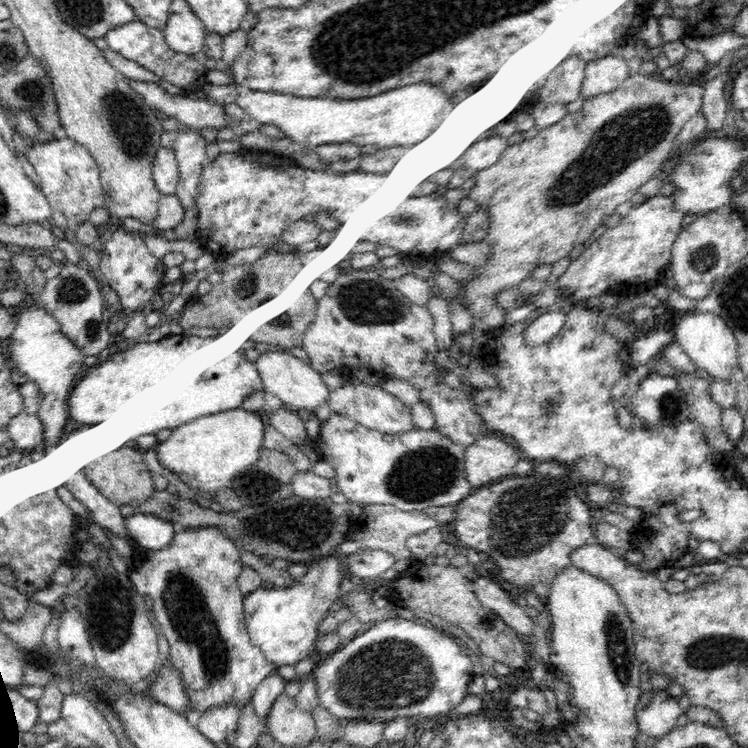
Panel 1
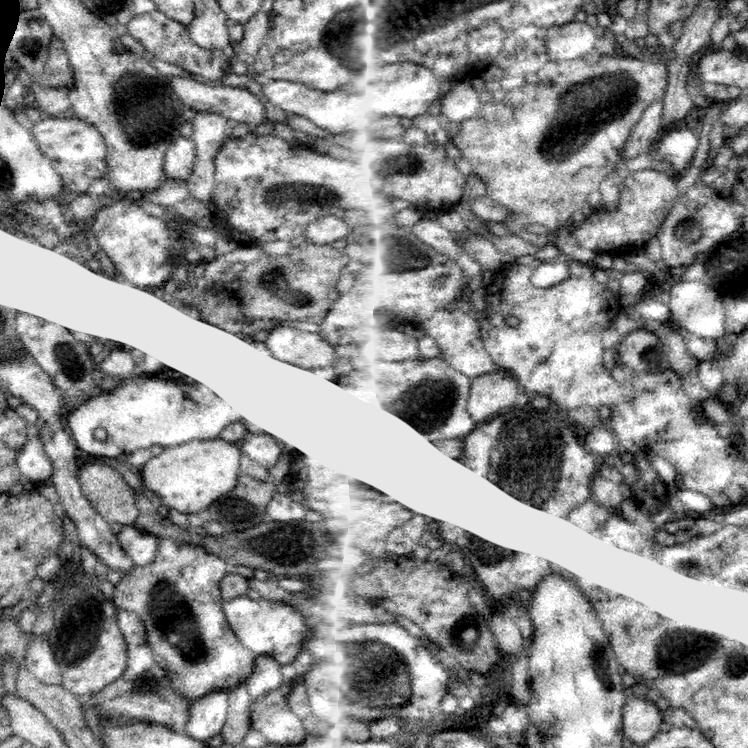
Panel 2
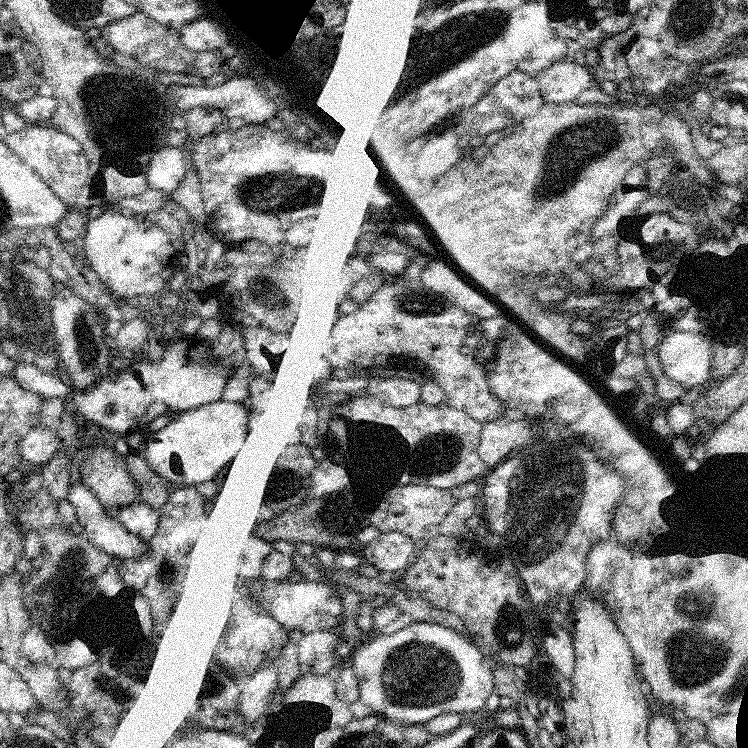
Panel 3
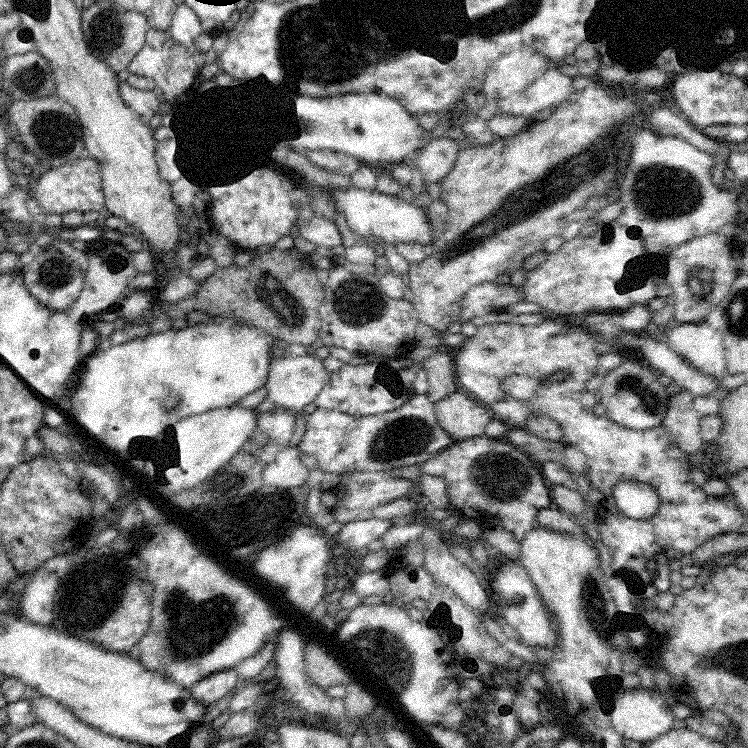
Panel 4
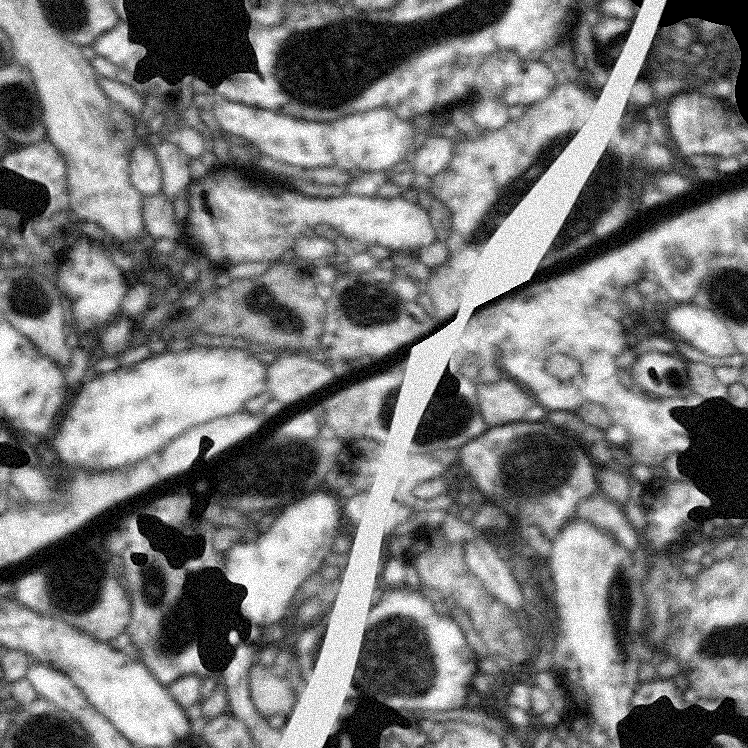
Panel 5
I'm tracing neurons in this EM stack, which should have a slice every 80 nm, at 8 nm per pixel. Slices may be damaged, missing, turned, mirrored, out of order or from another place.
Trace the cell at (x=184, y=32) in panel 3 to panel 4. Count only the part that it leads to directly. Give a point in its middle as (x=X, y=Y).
(x=185, y=26)

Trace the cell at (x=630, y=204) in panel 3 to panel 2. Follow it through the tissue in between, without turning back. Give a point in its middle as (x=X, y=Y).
(x=645, y=132)

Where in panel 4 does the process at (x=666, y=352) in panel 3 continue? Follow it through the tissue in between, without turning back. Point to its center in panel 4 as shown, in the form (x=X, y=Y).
(x=701, y=345)

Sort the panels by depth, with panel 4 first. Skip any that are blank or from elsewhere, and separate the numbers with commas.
4, 5, 1, 2, 3

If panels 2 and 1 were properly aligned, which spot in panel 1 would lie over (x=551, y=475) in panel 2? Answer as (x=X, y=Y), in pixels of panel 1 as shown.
(x=556, y=529)

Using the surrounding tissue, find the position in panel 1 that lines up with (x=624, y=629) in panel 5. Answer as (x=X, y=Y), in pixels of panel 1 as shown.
(x=620, y=641)

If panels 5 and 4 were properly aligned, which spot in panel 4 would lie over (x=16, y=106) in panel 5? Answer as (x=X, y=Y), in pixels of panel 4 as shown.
(x=52, y=129)

